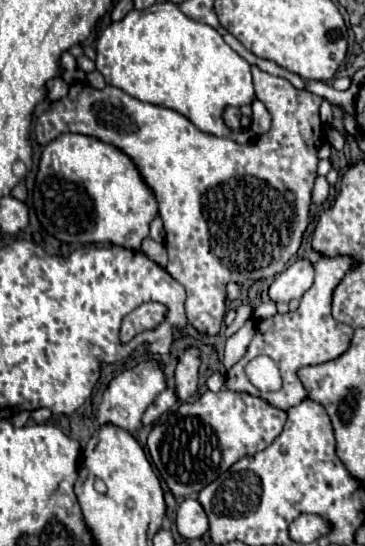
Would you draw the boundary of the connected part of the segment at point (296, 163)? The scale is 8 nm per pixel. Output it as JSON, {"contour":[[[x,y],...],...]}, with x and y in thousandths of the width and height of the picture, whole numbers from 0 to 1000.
{"contour":[[[690,121],[690,139],[696,139],[696,161],[701,161],[701,179],[712,187],[723,187],[723,194],[734,198],[734,205],[745,205],[745,234],[740,242],[718,245],[701,260],[690,264],[652,264],[636,253],[592,253],[575,245],[559,245],[548,238],[537,238],[537,231],[499,209],[466,201],[466,198],[444,198],[444,194],[422,194],[422,190],[400,190],[384,187],[362,176],[351,176],[345,168],[334,168],[318,158],[290,158],[285,165],[263,165],[236,150],[208,150],[192,158],[186,172],[153,187],[142,187],[137,201],[126,201],[121,209],[104,212],[99,231],[93,231],[93,253],[110,267],[126,267],[132,260],[142,260],[153,249],[175,245],[175,242],[203,242],[203,245],[230,245],[230,249],[252,249],[268,253],[290,264],[318,267],[323,275],[334,275],[345,286],[362,289],[362,297],[373,300],[389,330],[411,341],[427,370],[433,370],[433,392],[449,407],[449,421],[455,421],[455,454],[460,454],[460,487],[455,498],[488,513],[504,527],[510,527],[510,579],[515,590],[564,615],[592,615],[614,593],[614,575],[619,575],[619,560],[608,560],[608,527],[625,516],[668,516],[668,513],[718,513],[718,509],[745,509],[756,502],[767,502],[784,491],[784,480],[816,462],[827,432],[838,425],[844,414],[844,388],[849,388],[849,355],[860,344],[860,330],[866,330],[866,304],[871,304],[871,271],[882,264],[882,223],[871,216],[871,201],[882,190],[882,179],[844,168],[844,165],[811,165],[784,143],[767,139],[745,139],[734,132],[718,132],[707,121]]]}

